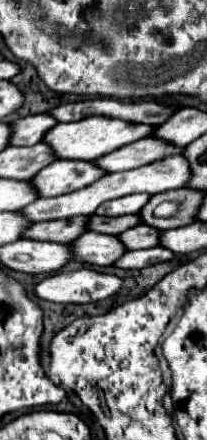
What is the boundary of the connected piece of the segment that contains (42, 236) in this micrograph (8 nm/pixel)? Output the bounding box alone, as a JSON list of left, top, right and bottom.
[26,216,90,244]

